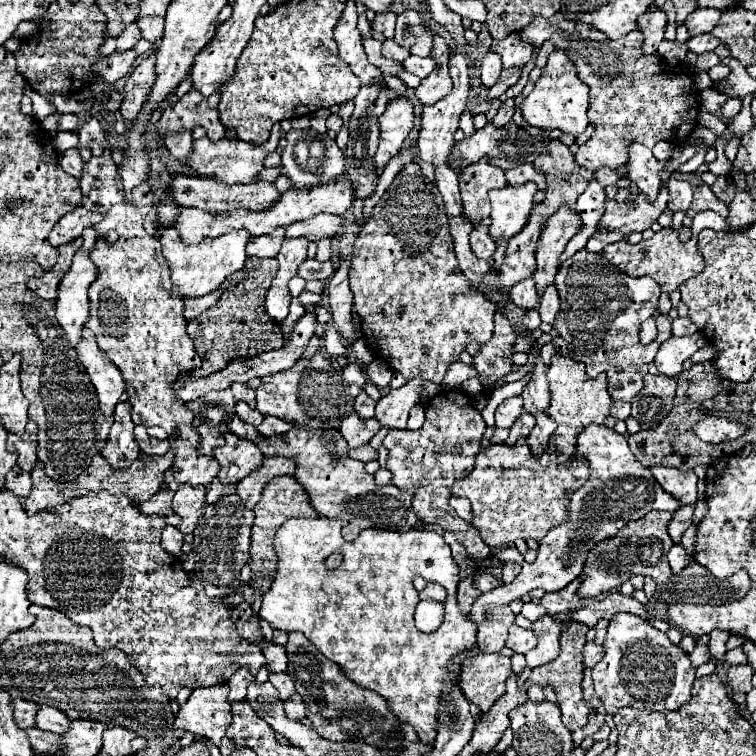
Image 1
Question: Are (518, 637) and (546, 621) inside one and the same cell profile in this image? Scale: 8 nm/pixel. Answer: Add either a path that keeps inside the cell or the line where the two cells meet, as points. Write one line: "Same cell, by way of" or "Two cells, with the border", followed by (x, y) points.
Two cells, with the border (524, 655), (527, 652), (529, 652), (529, 650), (535, 648), (538, 642), (536, 632), (533, 632), (532, 629)

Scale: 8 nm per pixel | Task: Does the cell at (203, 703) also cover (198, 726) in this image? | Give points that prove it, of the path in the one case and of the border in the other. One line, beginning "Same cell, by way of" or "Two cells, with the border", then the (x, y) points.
Same cell, by way of (207, 716)

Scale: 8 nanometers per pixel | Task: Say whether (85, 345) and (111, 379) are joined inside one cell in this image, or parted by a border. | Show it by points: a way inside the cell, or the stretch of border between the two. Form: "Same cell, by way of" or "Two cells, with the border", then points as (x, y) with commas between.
Same cell, by way of (97, 363)

